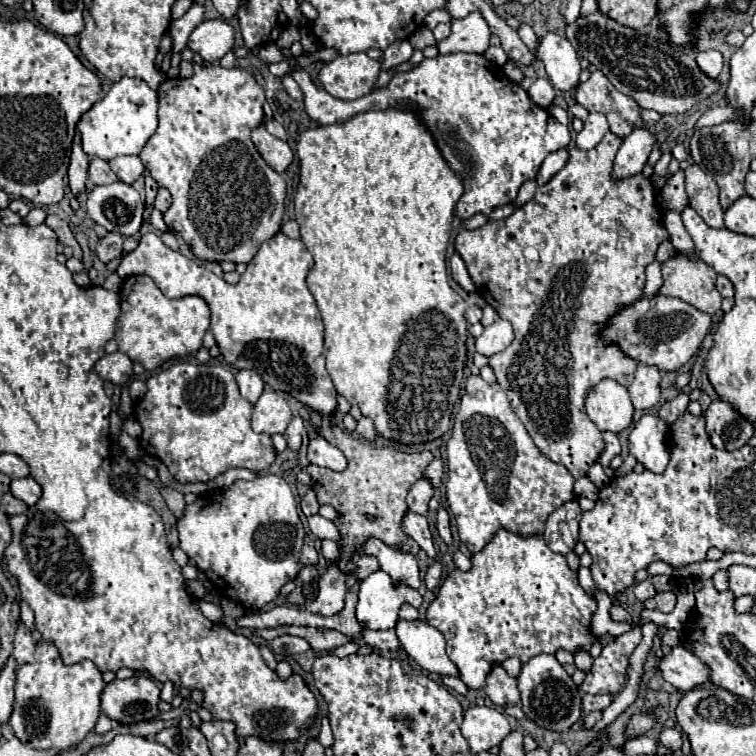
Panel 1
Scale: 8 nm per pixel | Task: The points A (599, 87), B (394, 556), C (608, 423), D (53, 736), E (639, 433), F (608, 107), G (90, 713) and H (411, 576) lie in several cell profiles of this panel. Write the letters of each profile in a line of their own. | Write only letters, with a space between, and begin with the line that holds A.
A F
B H
C
D G
E

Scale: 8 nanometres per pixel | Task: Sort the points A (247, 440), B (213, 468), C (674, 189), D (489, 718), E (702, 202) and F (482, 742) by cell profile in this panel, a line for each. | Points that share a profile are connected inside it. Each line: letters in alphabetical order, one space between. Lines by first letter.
A B
C
D F
E

